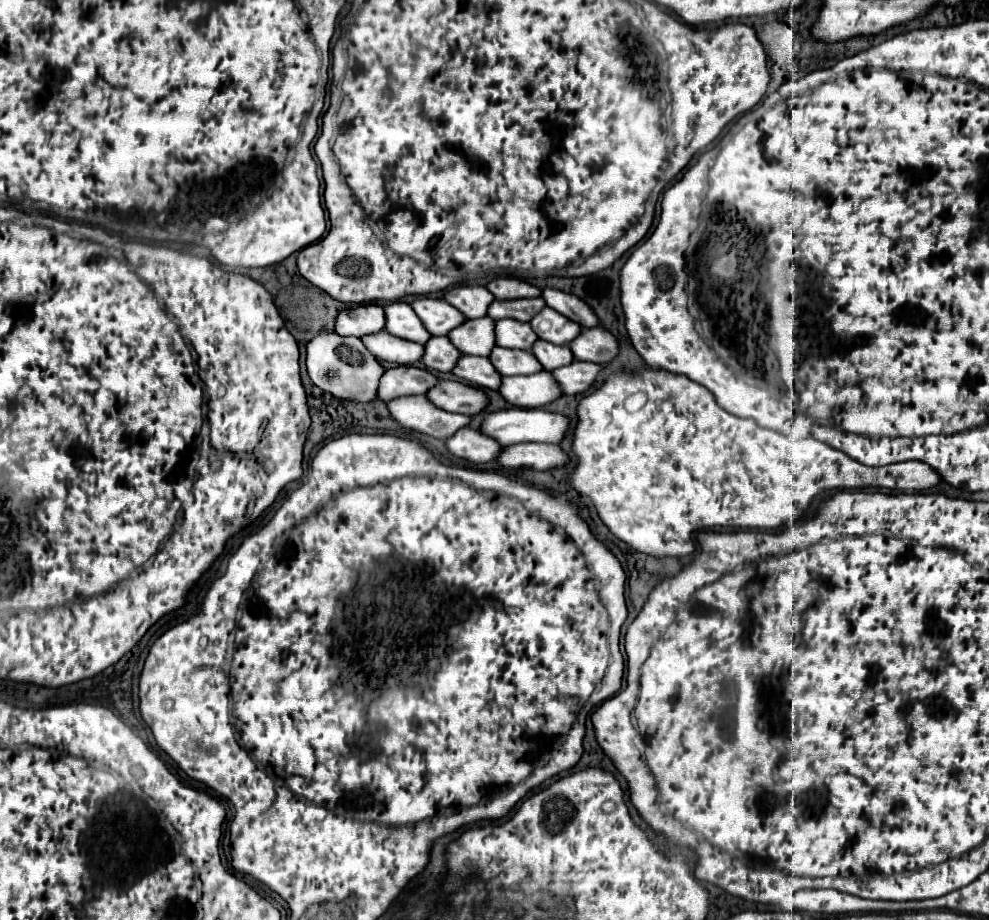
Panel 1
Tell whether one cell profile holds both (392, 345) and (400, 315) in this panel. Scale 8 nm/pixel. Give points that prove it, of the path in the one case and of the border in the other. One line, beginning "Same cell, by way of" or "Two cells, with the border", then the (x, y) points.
Two cells, with the border (385, 331), (398, 336), (398, 338), (404, 338), (404, 340), (425, 345)

